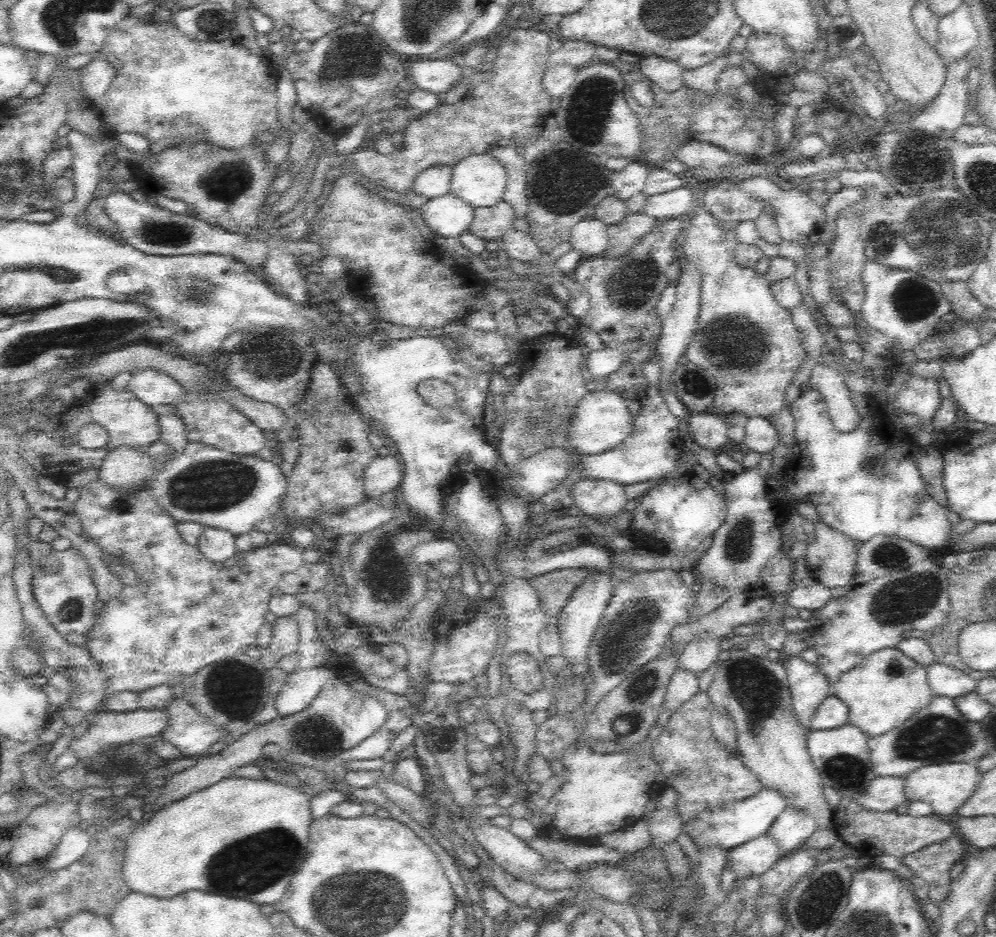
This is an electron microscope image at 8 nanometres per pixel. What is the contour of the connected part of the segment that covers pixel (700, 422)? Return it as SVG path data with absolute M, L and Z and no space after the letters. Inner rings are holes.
M702 412L702 414L690 414L688 416L688 428L690 438L704 450L720 450L728 444L728 426L726 416L714 414L714 412Z

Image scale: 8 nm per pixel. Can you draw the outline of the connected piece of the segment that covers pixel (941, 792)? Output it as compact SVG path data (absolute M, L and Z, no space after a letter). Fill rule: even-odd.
M948 762L948 764L930 764L920 766L904 778L904 794L910 802L920 800L928 802L934 810L934 816L952 816L968 798L974 794L976 784L980 782L980 772L968 762Z

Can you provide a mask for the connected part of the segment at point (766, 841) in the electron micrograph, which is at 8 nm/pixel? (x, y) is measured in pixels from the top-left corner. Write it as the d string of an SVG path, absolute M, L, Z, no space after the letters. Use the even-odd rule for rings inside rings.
M760 836L752 842L744 842L744 846L736 846L728 850L726 866L734 870L736 878L752 878L766 874L778 860L782 858L782 852L774 838Z

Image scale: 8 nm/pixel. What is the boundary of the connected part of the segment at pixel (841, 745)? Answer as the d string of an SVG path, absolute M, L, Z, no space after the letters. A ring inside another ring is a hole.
M844 724L840 728L832 730L810 730L808 734L808 752L822 774L824 786L832 786L840 792L840 796L860 800L864 796L864 790L872 784L874 778L878 778L872 770L870 752L868 752L868 740L870 736L864 734L860 728L852 724Z

